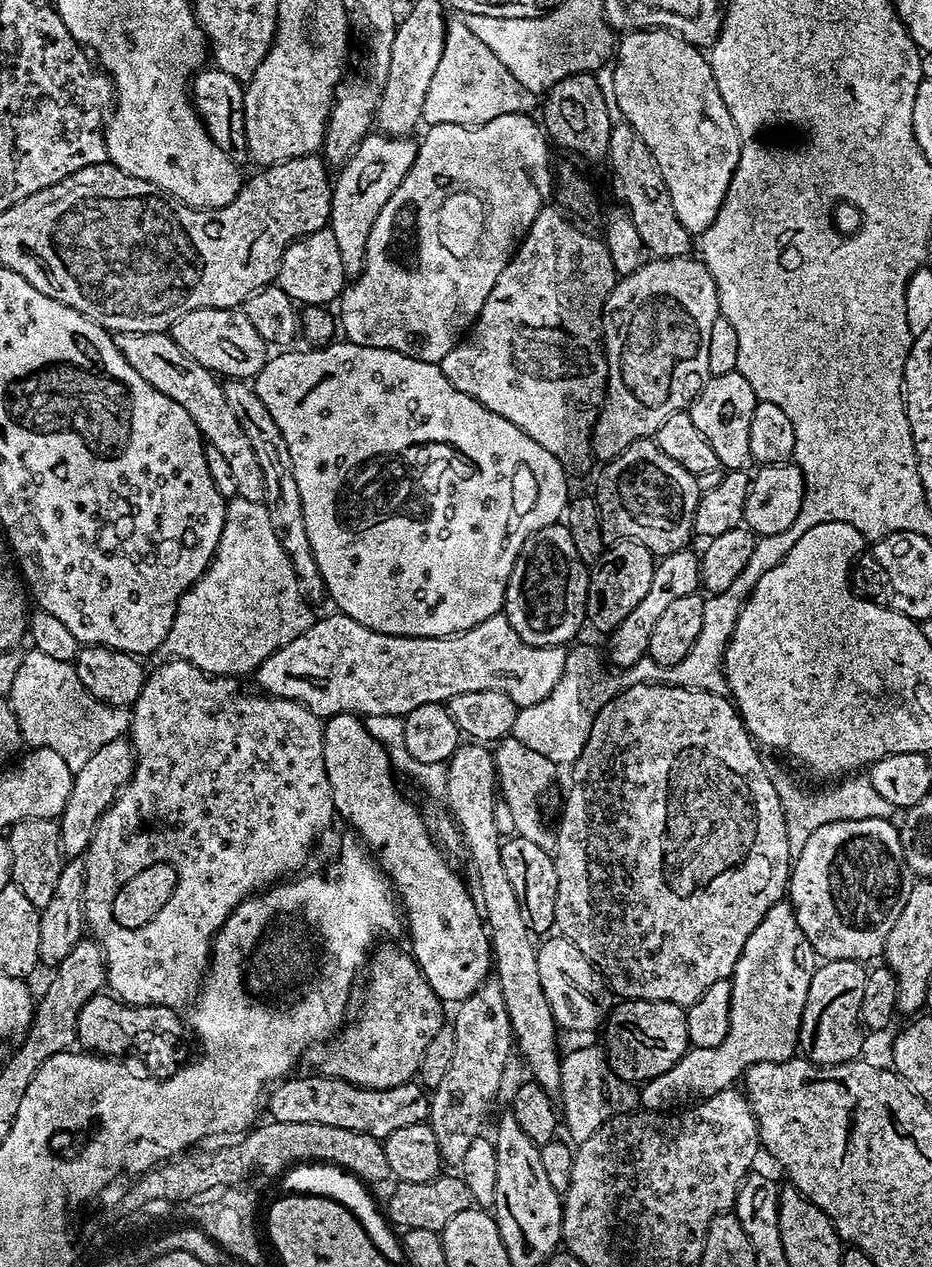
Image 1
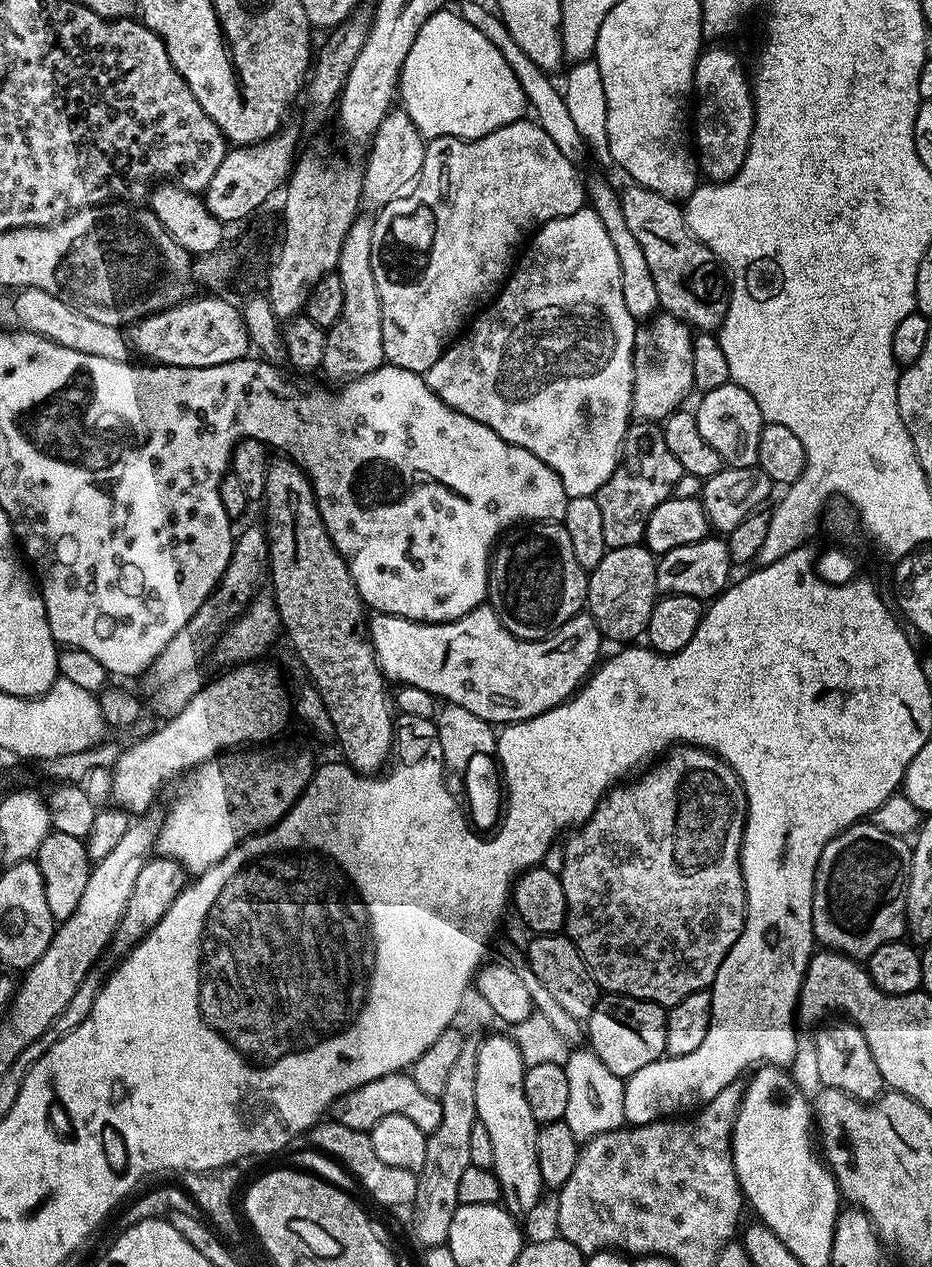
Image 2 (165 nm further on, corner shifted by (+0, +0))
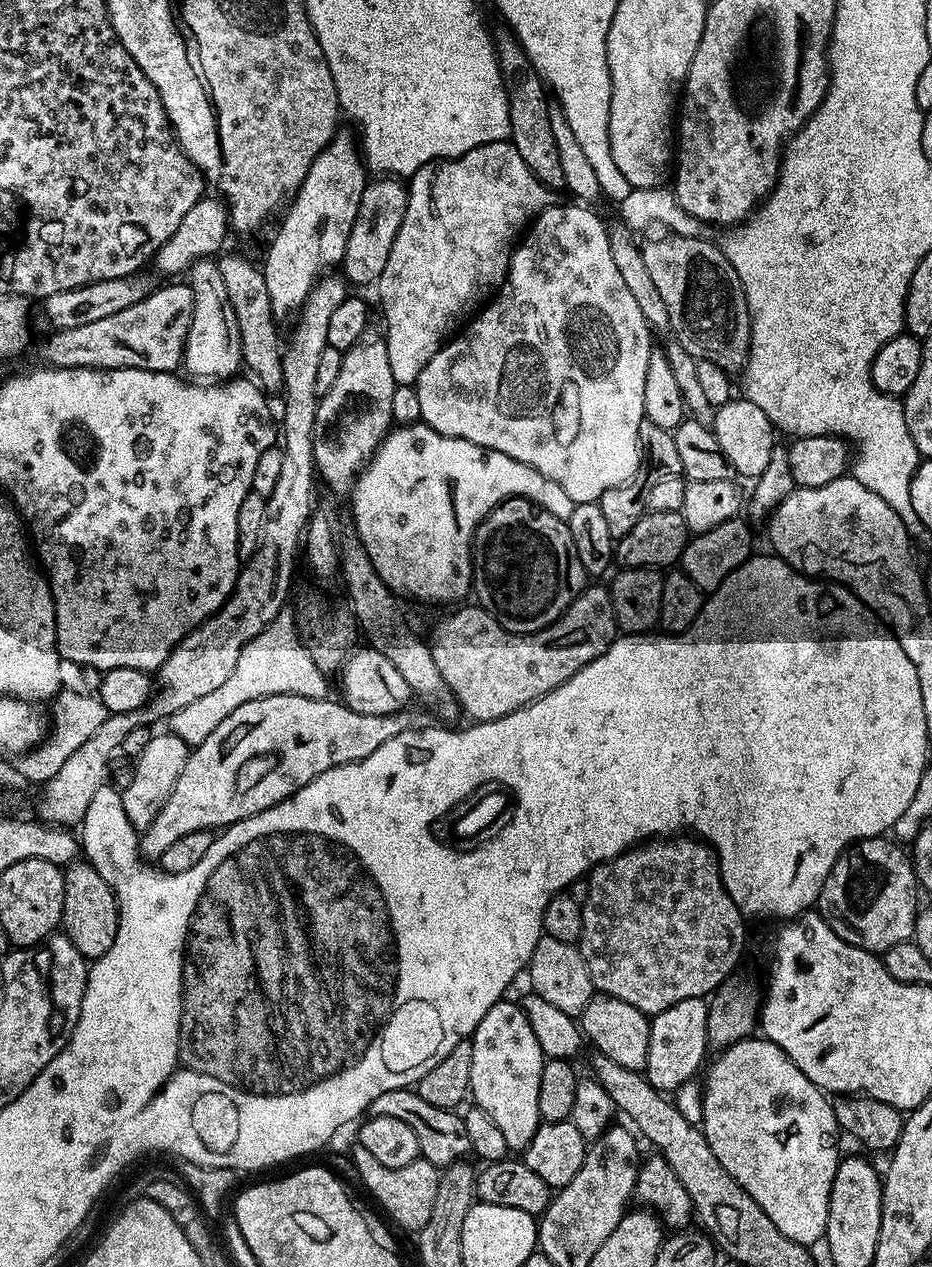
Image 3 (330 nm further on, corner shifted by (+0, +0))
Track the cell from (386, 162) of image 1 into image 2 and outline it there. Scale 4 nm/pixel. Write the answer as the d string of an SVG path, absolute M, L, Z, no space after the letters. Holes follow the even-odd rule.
M368 214L357 215L346 234L346 242L342 242L342 254L336 263L334 275L342 282L342 314L339 320L327 329L325 354L320 368L335 382L347 382L356 376L370 374L375 368L385 363L382 346L382 298L378 298L378 282L374 282L374 266L370 262L370 242L374 242L374 220Z

